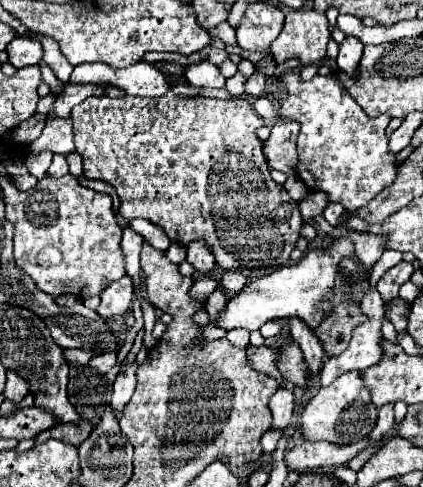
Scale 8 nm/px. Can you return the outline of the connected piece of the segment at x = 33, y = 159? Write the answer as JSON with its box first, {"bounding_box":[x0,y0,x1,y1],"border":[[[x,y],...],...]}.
{"bounding_box":[23,152,53,180],"border":[[[27,152],[27,154],[23,154],[23,158],[25,158],[25,162],[27,162],[29,172],[31,172],[37,180],[41,180],[41,178],[45,176],[45,172],[47,172],[49,164],[51,164],[53,154],[51,154],[51,152],[41,152],[41,154],[33,156],[31,152]]]}

